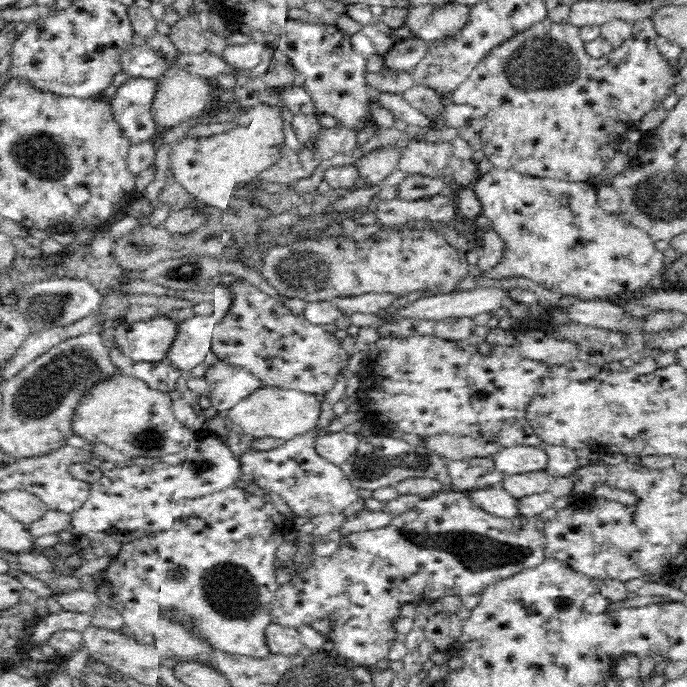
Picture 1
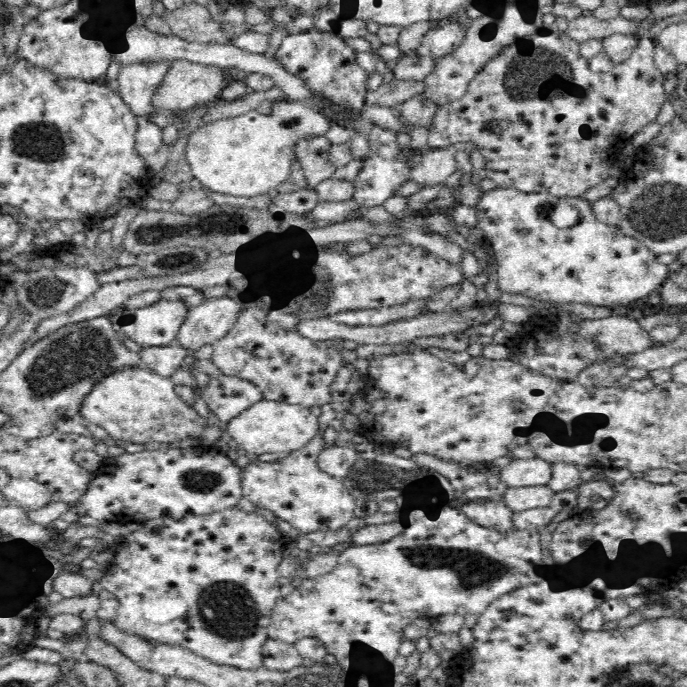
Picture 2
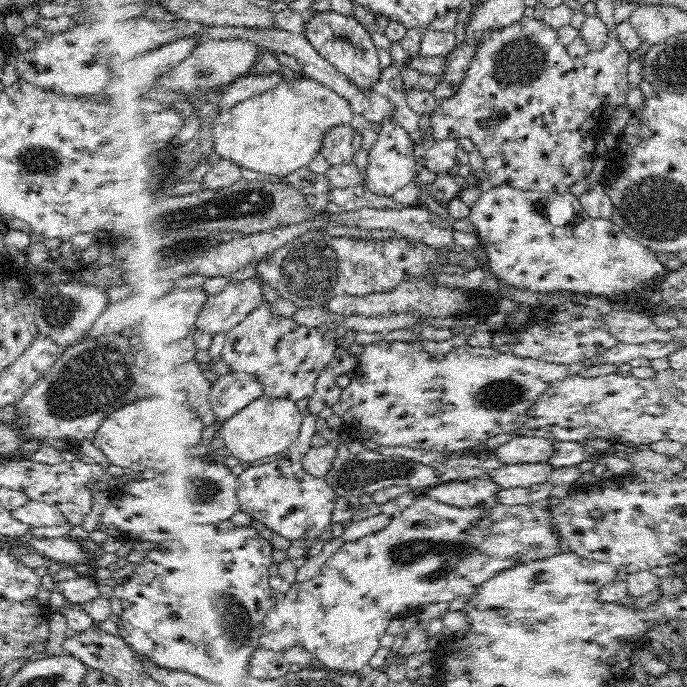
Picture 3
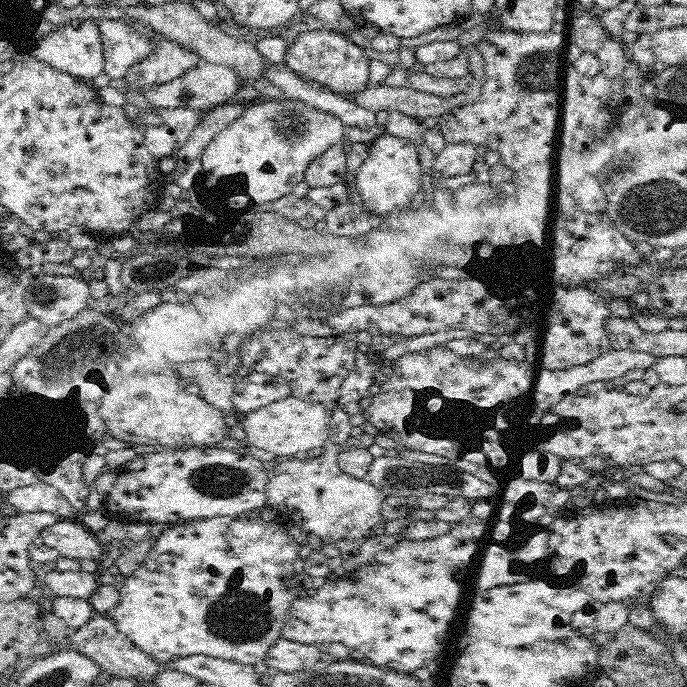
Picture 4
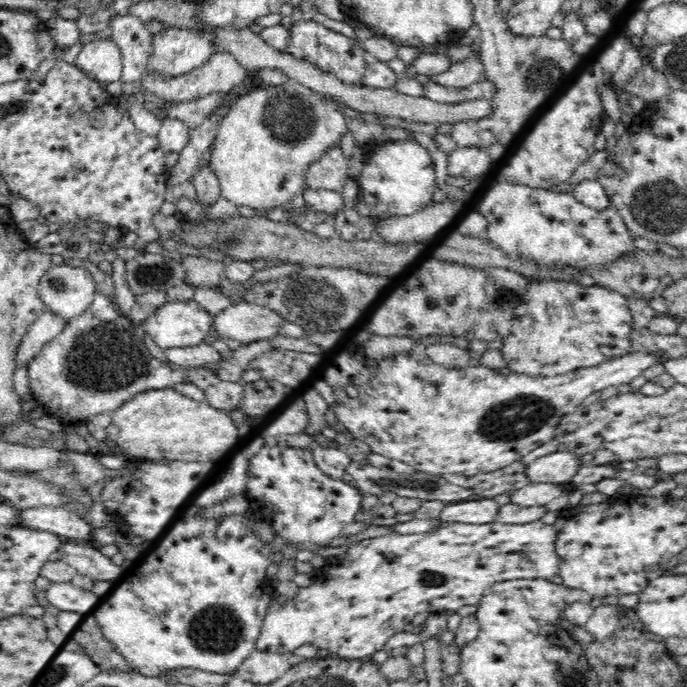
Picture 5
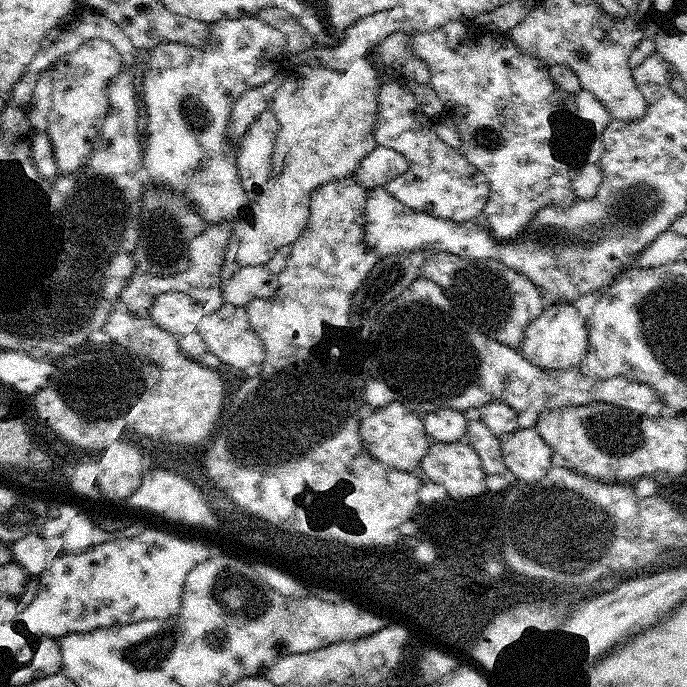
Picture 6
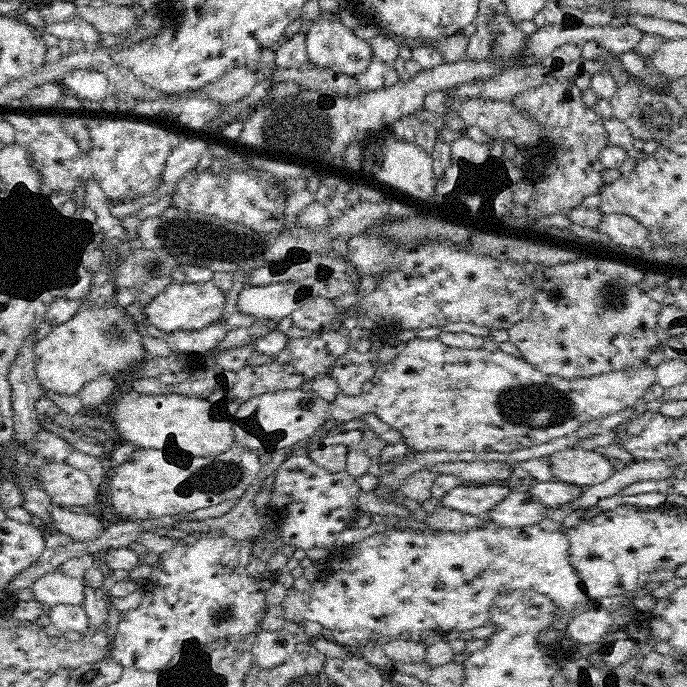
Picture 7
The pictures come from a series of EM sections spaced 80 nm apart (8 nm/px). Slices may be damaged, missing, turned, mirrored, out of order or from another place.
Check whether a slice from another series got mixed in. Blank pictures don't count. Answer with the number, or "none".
6

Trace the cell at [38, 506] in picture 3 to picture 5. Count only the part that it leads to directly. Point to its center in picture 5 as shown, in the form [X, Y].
[61, 520]

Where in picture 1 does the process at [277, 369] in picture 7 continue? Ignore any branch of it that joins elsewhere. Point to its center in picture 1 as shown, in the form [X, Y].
[225, 385]

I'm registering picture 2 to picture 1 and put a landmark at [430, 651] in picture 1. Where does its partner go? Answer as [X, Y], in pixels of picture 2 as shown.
[427, 666]

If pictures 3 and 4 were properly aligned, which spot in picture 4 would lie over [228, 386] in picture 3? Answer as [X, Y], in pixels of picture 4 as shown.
[244, 386]

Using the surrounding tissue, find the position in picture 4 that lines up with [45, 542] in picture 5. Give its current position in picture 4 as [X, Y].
[38, 526]

